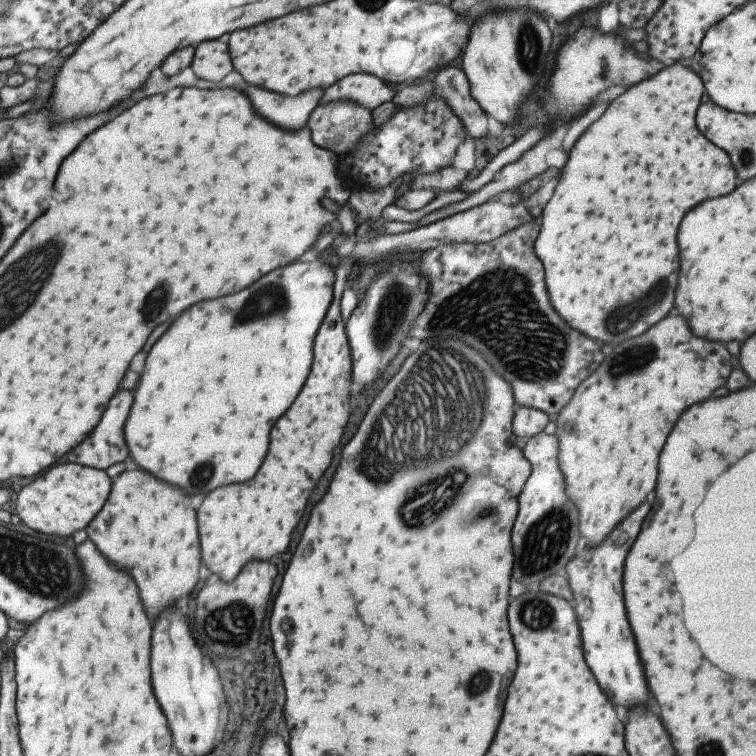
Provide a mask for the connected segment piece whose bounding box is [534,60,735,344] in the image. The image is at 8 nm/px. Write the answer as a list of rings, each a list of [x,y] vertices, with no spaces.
[[[681,61],[664,66],[661,72],[657,72],[653,78],[639,82],[625,90],[621,96],[617,96],[607,110],[601,114],[599,120],[595,120],[573,144],[573,148],[567,154],[567,162],[561,170],[561,176],[557,180],[557,186],[542,208],[541,225],[534,242],[534,253],[541,261],[545,270],[545,288],[551,302],[551,308],[565,320],[565,324],[593,340],[605,342],[605,344],[619,344],[621,340],[633,338],[643,334],[649,326],[653,326],[657,320],[661,320],[671,310],[671,296],[675,288],[675,276],[677,276],[677,244],[671,244],[671,236],[675,238],[675,226],[681,222],[687,210],[691,210],[695,204],[707,200],[725,196],[735,188],[735,172],[729,164],[729,158],[723,150],[709,144],[695,128],[695,110],[701,104],[703,84],[695,72],[687,64]]]

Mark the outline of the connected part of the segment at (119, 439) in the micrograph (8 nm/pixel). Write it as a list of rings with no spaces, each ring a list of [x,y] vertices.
[[[117,390],[111,396],[111,400],[109,400],[101,420],[97,422],[97,426],[89,432],[89,436],[85,440],[81,440],[75,448],[71,448],[71,452],[65,454],[65,460],[68,460],[69,463],[91,466],[99,470],[107,470],[112,464],[123,462],[125,456],[127,456],[127,448],[125,448],[125,442],[123,442],[123,422],[127,418],[129,406],[131,406],[131,392]]]

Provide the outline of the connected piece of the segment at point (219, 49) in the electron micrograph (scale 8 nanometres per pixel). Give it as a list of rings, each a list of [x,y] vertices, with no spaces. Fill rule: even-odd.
[[[205,40],[195,46],[195,56],[191,70],[197,78],[219,82],[231,72],[231,60],[227,54],[227,44],[221,40]]]

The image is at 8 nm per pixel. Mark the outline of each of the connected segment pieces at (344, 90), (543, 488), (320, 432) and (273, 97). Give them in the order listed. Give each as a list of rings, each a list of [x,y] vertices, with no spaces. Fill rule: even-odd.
[[[353,74],[337,80],[331,88],[327,88],[319,100],[319,104],[329,104],[335,100],[349,100],[367,110],[373,110],[381,103],[391,101],[396,89],[388,86],[379,78],[369,74]]]
[[[543,431],[531,436],[525,442],[522,449],[523,458],[531,466],[531,474],[527,476],[517,502],[517,518],[511,528],[511,550],[513,550],[513,568],[511,578],[523,586],[539,584],[553,572],[559,572],[567,560],[573,556],[573,550],[577,546],[577,522],[575,522],[575,508],[573,504],[565,502],[563,494],[563,476],[555,462],[557,452],[557,438],[554,435],[545,434]]]
[[[340,258],[334,269],[331,306],[313,338],[309,374],[289,410],[273,424],[267,456],[249,482],[215,488],[197,510],[201,562],[223,582],[231,582],[249,560],[269,560],[289,544],[293,528],[305,508],[305,500],[319,476],[327,470],[349,418],[351,357],[339,301],[353,260]]]
[[[243,86],[239,90],[247,96],[255,114],[265,118],[269,124],[289,130],[299,130],[305,126],[309,114],[313,112],[321,96],[321,90],[317,88],[311,88],[309,92],[301,92],[301,96],[295,98],[277,96],[275,92],[259,90],[253,86]]]

